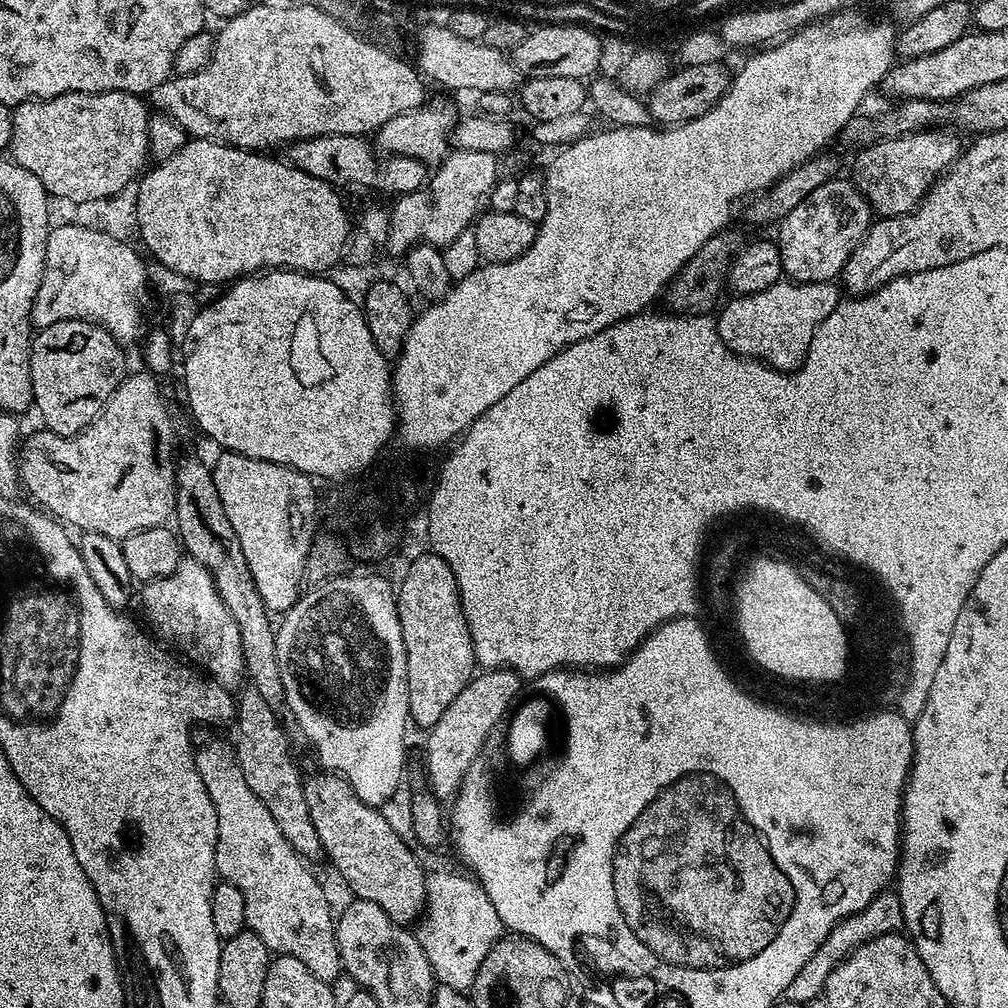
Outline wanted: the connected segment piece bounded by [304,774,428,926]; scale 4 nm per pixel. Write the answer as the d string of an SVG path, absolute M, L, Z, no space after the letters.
M320 775L324 776L307 777L304 793L323 855L328 855L329 862L348 883L355 899L382 906L384 913L398 925L415 925L425 905L426 869L416 861L407 842L392 829L391 822L380 813L383 811L379 807L362 802L343 776Z

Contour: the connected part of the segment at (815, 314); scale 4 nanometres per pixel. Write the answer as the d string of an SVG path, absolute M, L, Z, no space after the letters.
M784 278L761 292L731 298L724 309L719 309L720 316L715 317L722 342L737 356L759 360L778 372L794 372L808 356L816 328L840 305L842 292L835 283L826 280L797 284Z

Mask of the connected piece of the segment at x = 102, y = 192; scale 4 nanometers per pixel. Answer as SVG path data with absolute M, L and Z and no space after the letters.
M67 92L49 100L25 100L13 107L9 155L42 182L49 197L70 198L74 203L110 198L131 185L145 171L150 160L150 108L140 100L143 99L139 95L130 92Z

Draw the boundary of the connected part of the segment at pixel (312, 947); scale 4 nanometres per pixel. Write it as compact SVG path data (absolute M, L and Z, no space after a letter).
M216 744L213 748L204 748L195 753L198 774L202 774L202 782L210 794L210 802L214 802L214 810L218 814L218 842L216 843L216 875L223 883L238 886L242 898L246 901L247 931L258 934L262 942L273 953L298 958L318 978L336 982L342 976L340 951L336 945L336 929L334 916L328 913L328 900L324 897L324 888L308 873L309 865L282 838L282 830L278 830L278 822L270 818L270 810L258 802L258 794L246 786L246 778L242 778L242 766L238 762L233 745Z

